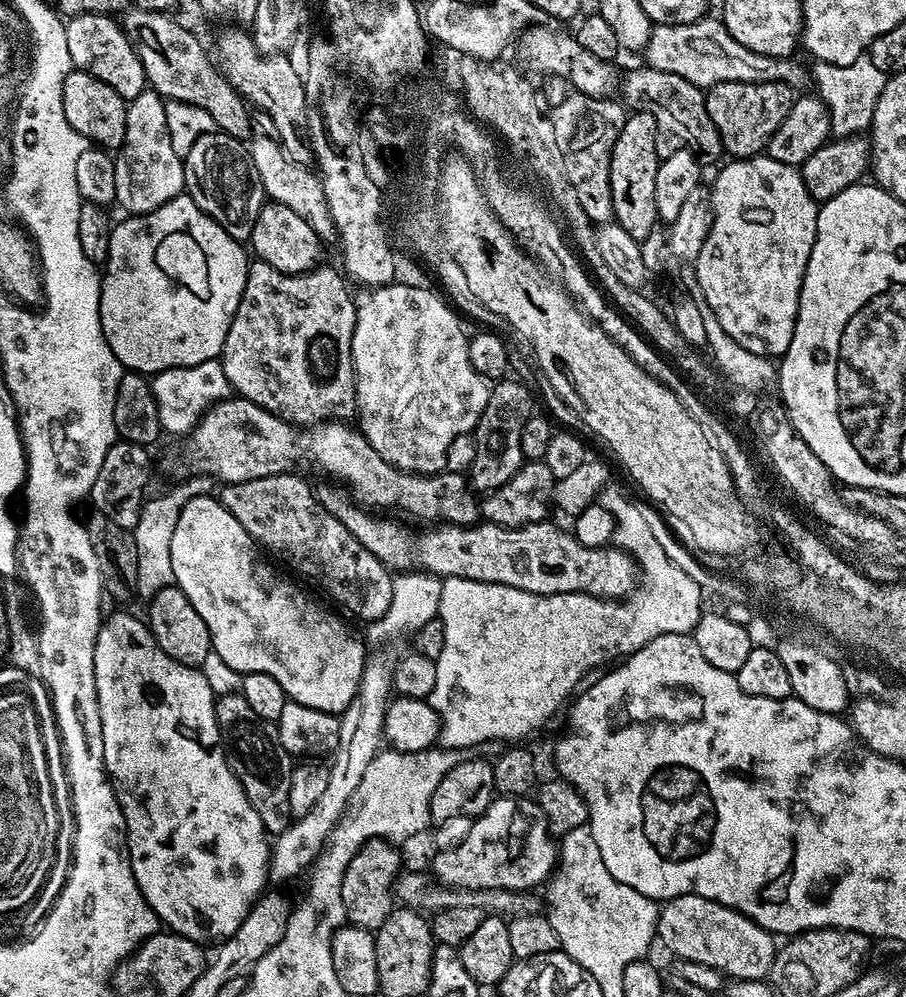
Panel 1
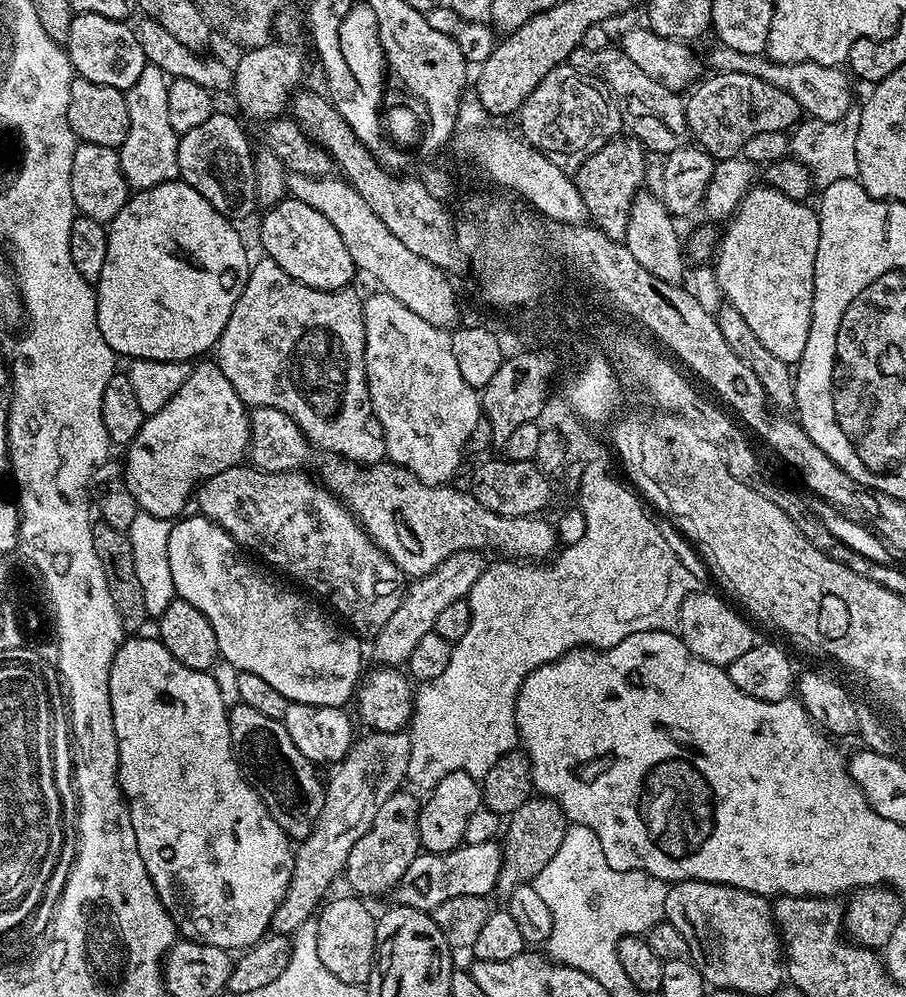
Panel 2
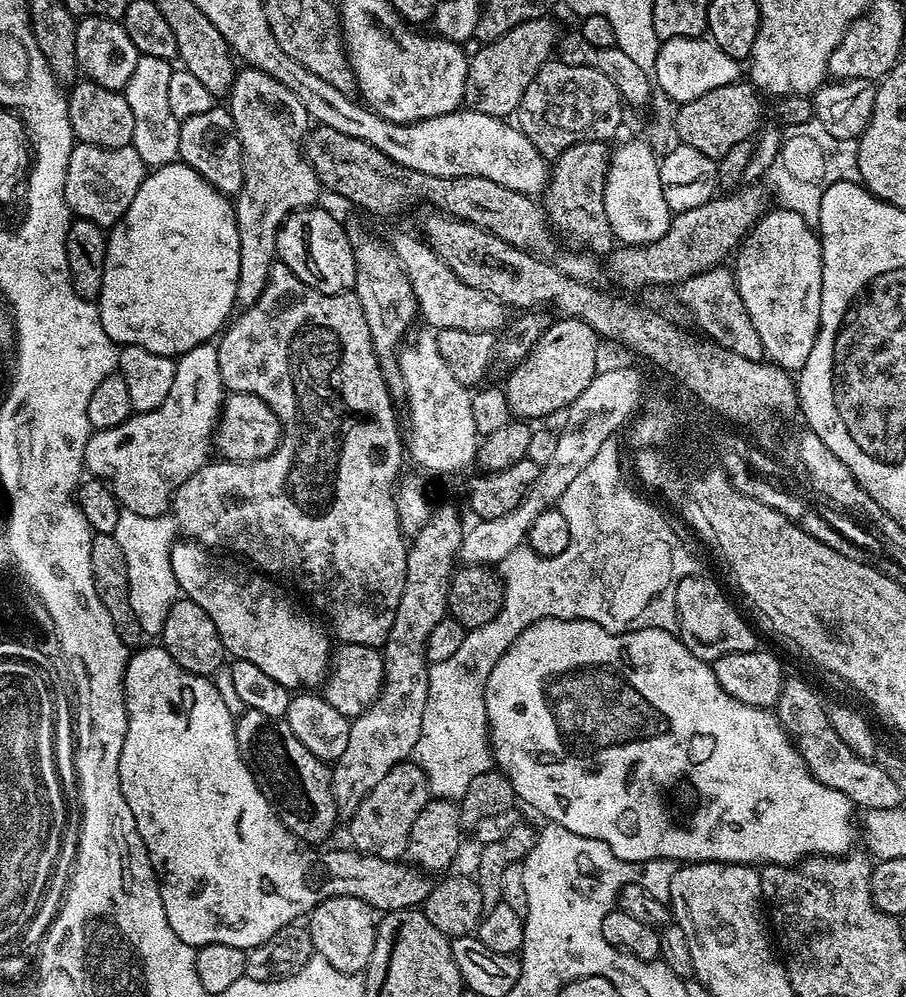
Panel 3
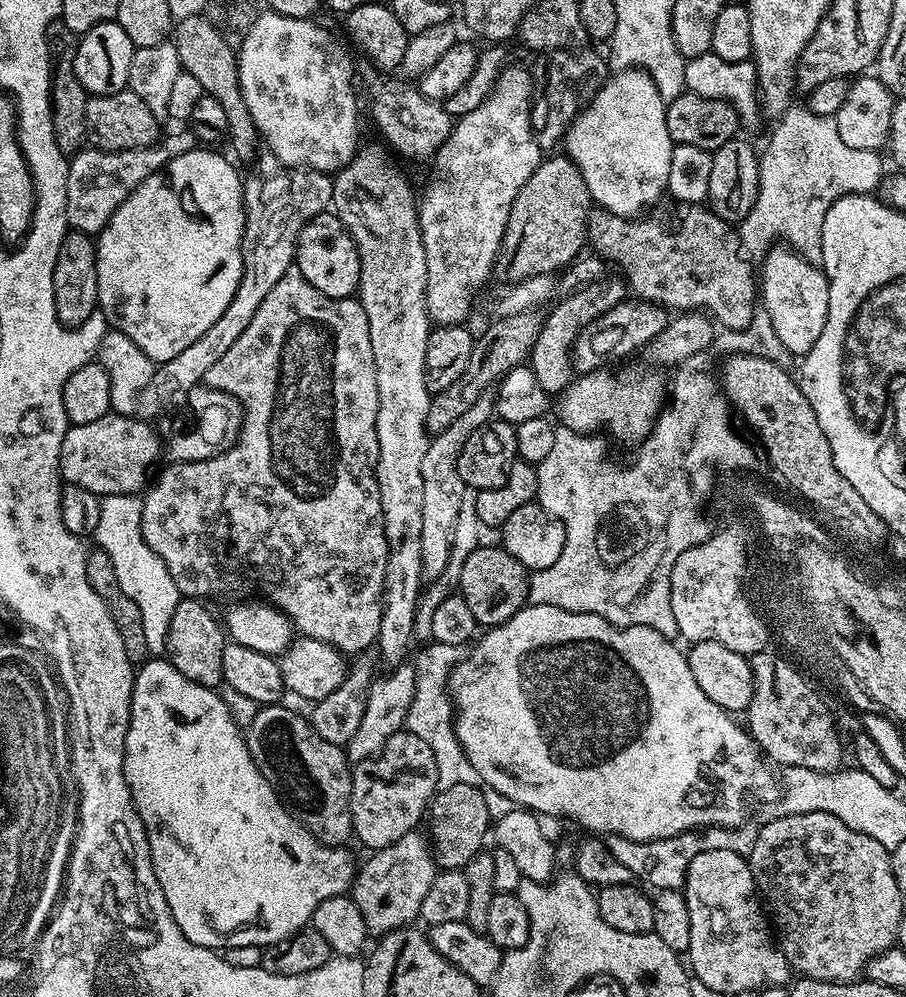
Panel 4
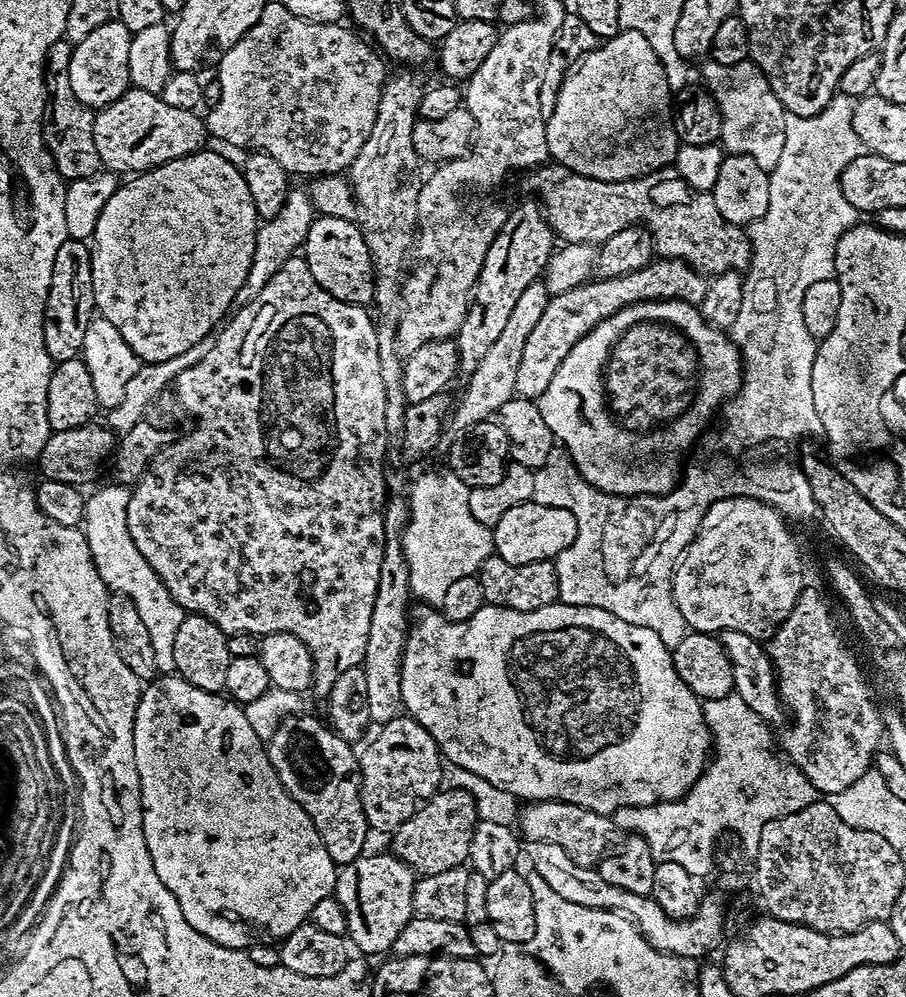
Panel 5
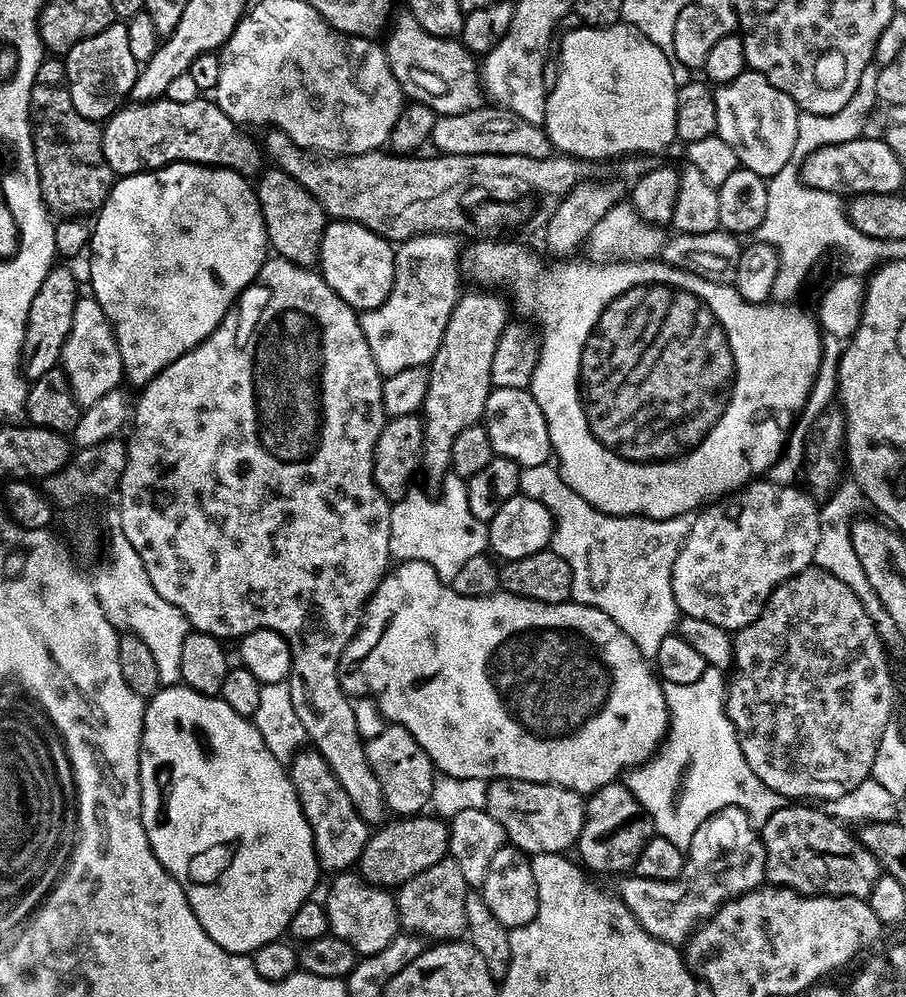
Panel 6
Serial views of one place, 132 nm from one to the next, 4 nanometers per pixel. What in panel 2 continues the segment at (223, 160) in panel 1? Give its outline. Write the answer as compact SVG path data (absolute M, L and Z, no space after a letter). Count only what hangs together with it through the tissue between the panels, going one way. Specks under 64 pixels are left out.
M213 112L210 118L202 122L201 126L181 133L179 137L177 154L179 177L194 187L198 194L202 194L223 216L229 217L234 222L240 222L240 219L246 217L258 202L256 199L254 150L251 150L250 142L241 124L228 114Z

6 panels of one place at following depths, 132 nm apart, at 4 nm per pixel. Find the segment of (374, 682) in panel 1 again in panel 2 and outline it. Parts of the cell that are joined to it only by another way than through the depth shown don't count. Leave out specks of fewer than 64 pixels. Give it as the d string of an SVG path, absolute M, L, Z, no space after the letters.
M462 550L458 554L450 554L450 558L442 561L430 574L415 577L407 585L402 602L398 610L394 610L390 622L386 622L386 626L382 626L382 630L374 637L373 644L376 645L373 646L372 652L376 655L375 663L380 666L407 665L414 646L418 646L422 639L422 634L435 629L438 614L442 614L442 610L450 606L450 602L465 599L474 582L478 582L486 567L484 558L484 552Z

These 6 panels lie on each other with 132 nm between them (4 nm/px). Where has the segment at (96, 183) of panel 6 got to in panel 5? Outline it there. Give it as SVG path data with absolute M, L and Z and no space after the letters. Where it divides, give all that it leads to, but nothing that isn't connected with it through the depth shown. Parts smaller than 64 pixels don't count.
M60 39L50 46L44 59L44 87L46 103L44 106L44 141L48 155L54 158L54 166L65 182L85 180L101 171L98 149L94 146L94 112L87 108L74 94L70 86L70 58L73 45L69 40Z

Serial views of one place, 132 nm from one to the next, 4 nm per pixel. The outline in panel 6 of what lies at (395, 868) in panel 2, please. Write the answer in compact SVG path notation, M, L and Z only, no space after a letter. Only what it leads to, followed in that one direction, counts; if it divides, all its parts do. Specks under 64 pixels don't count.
M388 724L382 730L382 734L378 734L378 738L365 743L364 749L366 758L378 778L378 786L382 786L389 813L403 818L423 813L429 807L434 779L432 760L426 754L426 750L418 746L410 730L397 724Z

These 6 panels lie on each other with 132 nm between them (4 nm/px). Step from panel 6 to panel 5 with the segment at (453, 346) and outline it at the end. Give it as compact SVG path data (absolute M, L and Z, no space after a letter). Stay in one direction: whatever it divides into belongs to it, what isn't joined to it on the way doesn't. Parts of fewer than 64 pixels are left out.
M528 198L525 204L518 205L513 212L505 215L504 225L498 230L494 242L490 242L490 250L486 250L482 270L472 291L472 303L468 305L466 318L454 337L461 373L478 370L478 362L482 362L502 330L506 330L506 321L514 311L518 298L522 298L522 290L543 277L544 267L554 251L552 240L554 233L548 224L548 217L535 199Z

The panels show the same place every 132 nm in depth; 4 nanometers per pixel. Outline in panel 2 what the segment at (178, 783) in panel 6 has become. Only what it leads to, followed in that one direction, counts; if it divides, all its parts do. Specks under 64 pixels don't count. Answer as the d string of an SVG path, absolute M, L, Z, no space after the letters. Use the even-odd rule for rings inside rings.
M125 642L114 654L114 662L110 666L110 706L114 718L114 730L118 738L120 791L124 794L130 822L134 826L138 854L142 854L142 862L154 882L162 906L166 906L181 937L199 940L201 944L213 944L229 950L251 948L259 940L263 940L271 929L274 910L278 910L278 906L290 886L294 844L282 830L282 826L278 826L278 822L274 822L270 810L266 810L262 798L248 785L248 781L244 779L244 773L240 771L240 765L236 763L236 755L232 752L232 739L228 729L228 708L222 702L218 684L212 677L211 671L199 672L184 668L182 662L171 659L168 653L162 650L159 643L131 644L131 642ZM496 840L481 844L461 844L449 852L424 852L402 874L394 889L397 905L413 908L419 912L431 913L442 902L460 898L462 894L491 897L496 892L496 882L502 866L502 848Z

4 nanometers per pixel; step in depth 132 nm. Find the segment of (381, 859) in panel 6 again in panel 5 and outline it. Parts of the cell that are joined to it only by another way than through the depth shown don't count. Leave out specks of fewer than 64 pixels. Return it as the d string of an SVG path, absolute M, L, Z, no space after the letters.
M444 788L432 795L432 799L418 809L402 826L391 833L391 855L412 867L420 876L438 874L442 870L454 870L468 864L470 838L474 838L477 822L476 803L466 790Z

